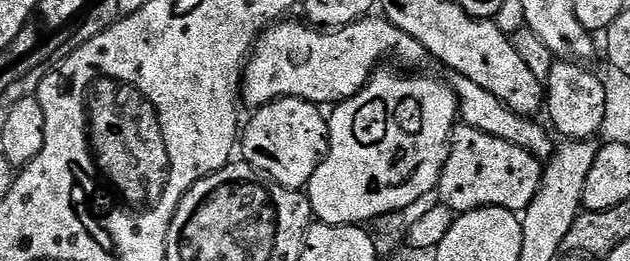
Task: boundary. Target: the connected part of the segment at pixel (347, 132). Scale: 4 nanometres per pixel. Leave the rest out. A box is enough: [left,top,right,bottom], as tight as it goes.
[307,70,459,226]

